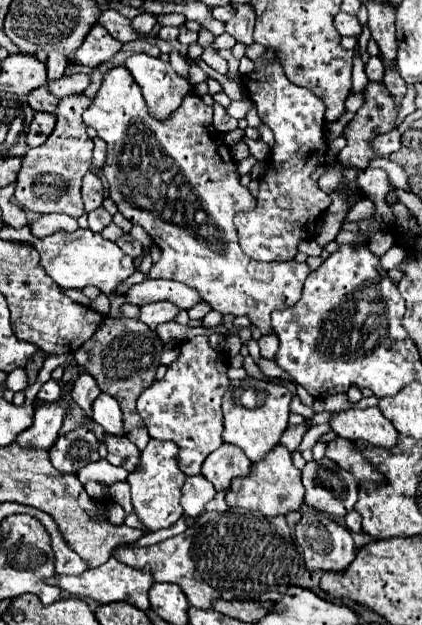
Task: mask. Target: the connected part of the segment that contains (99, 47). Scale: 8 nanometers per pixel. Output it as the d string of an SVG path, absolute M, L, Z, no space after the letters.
M94 24L90 28L90 34L86 34L82 46L78 46L78 50L74 52L72 62L84 64L84 66L98 66L110 60L120 50L120 46L122 44L114 40L104 26Z

